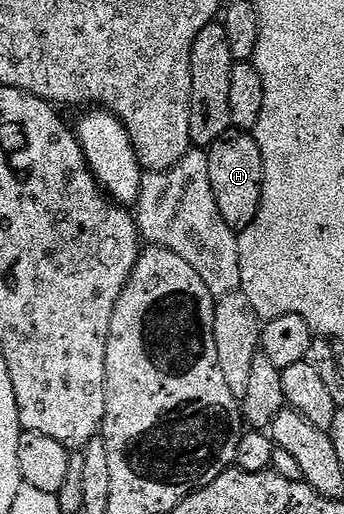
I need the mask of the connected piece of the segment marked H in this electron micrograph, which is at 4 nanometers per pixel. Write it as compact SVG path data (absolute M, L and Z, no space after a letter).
M232 130L217 142L213 142L207 152L209 162L209 182L212 183L213 194L221 217L238 234L244 232L257 218L257 210L261 206L261 190L263 189L263 163L261 150L257 146L254 135Z

